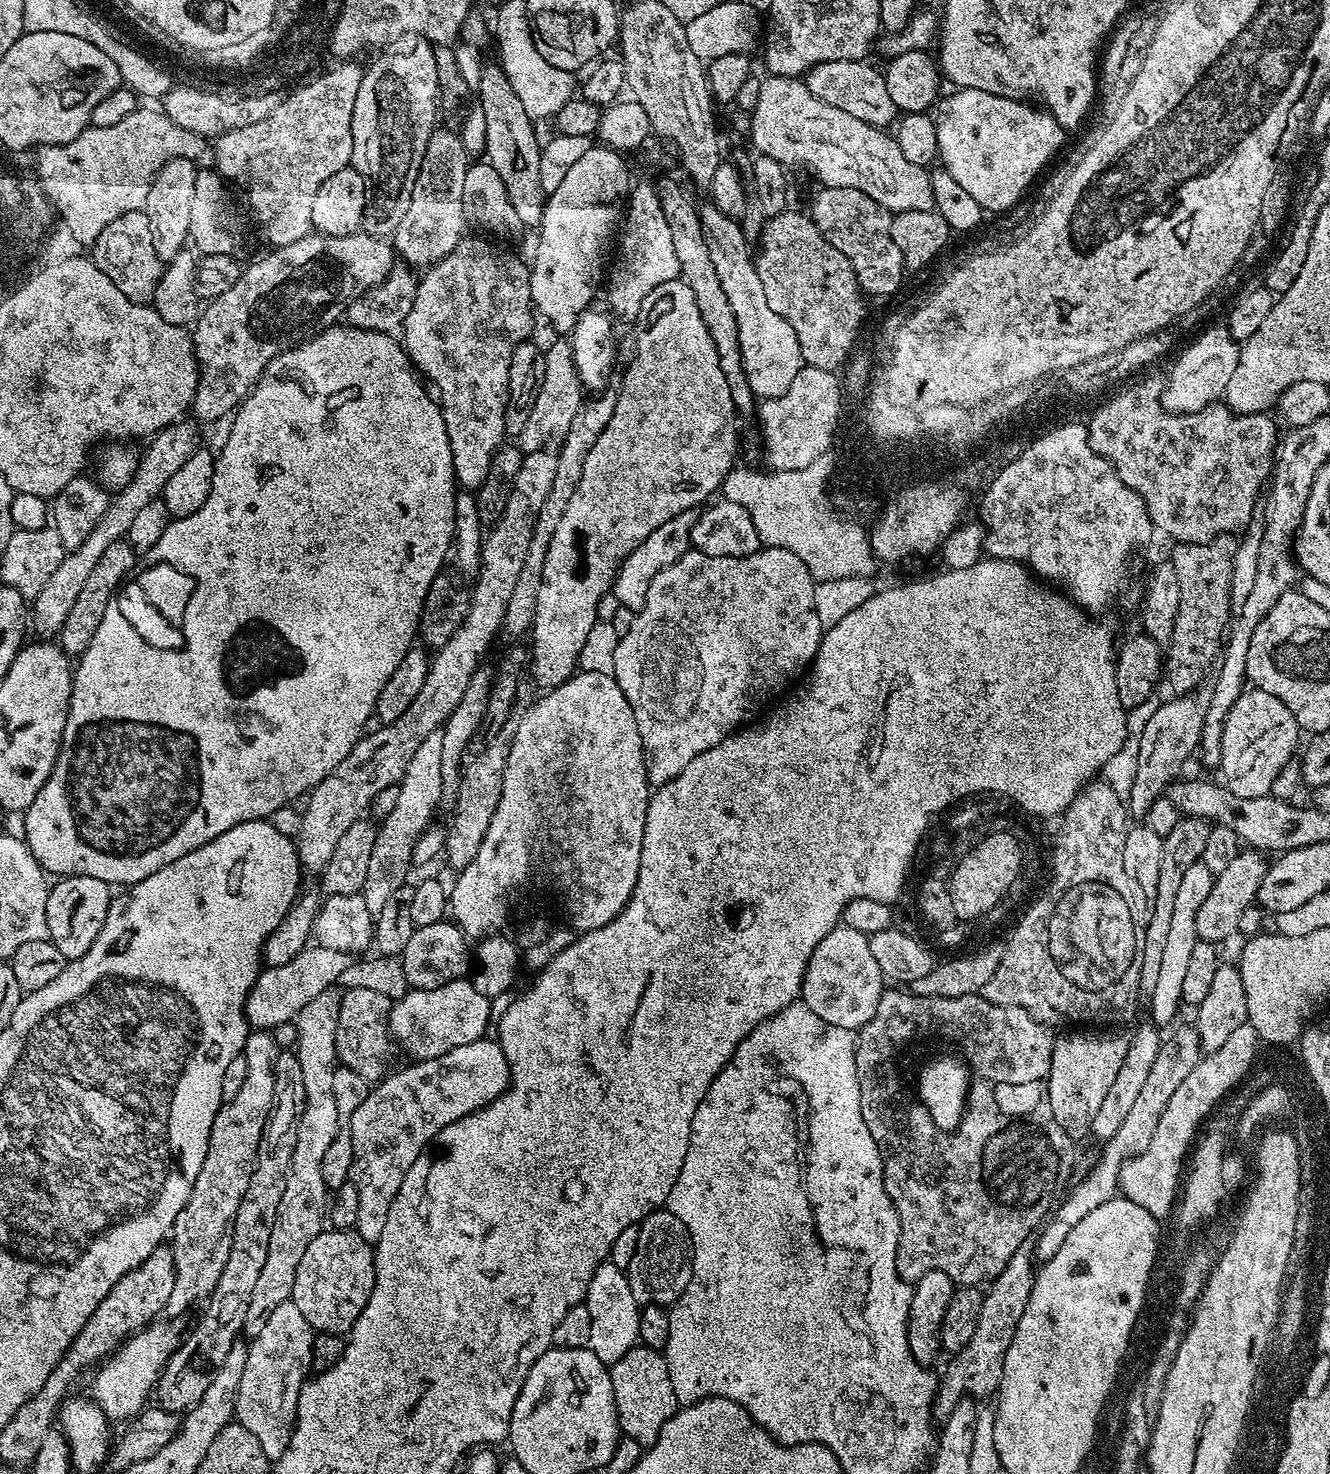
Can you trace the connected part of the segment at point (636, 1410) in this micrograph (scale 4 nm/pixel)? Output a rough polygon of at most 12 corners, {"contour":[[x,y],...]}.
{"contour":[[663,1351],[610,1366],[621,1433],[642,1446],[678,1405]]}

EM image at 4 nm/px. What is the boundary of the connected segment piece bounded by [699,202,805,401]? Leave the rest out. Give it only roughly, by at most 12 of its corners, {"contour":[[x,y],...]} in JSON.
{"contour":[[712,202],[700,225],[738,322],[753,397],[805,367],[798,334],[766,303],[741,221]]}

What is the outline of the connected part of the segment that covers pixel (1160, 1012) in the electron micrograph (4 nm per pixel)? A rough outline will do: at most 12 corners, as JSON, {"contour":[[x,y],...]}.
{"contour":[[1197,862],[1182,874],[1151,1023],[1171,1025],[1182,1008],[1182,978],[1196,919],[1213,877]]}

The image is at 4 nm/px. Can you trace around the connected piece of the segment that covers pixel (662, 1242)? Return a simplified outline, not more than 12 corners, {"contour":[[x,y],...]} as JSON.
{"contour":[[667,1210],[638,1225],[626,1269],[637,1304],[671,1306],[692,1265]]}

